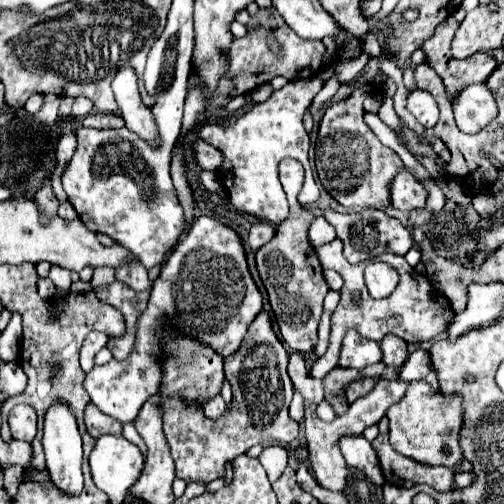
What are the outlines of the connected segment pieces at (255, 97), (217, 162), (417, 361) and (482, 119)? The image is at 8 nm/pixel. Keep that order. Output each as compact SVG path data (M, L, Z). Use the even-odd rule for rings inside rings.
M270 83L262 84L261 86L257 86L253 92L251 92L251 99L255 103L261 103L268 99L268 97L272 94L273 88Z
M197 140L193 144L193 154L195 154L195 162L199 168L203 170L217 170L223 162L223 156L217 148L213 148L211 144L203 142L203 140Z
M413 352L407 362L399 370L399 380L413 382L413 380L425 380L425 376L431 370L431 358L429 352Z
M471 84L453 100L453 112L461 132L477 134L497 116L497 104L485 84Z

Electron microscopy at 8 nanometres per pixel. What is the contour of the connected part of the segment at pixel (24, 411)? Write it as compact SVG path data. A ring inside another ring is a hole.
M19 404L15 406L8 418L12 438L23 440L23 442L33 442L37 434L37 414L35 408L29 404Z

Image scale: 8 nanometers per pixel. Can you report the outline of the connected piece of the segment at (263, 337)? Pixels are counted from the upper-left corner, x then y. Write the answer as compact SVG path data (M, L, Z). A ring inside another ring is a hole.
M261 312L249 326L247 336L243 338L243 344L239 346L239 350L225 358L225 376L233 388L233 400L227 406L227 410L223 412L223 416L219 416L219 420L211 420L203 414L203 410L199 406L191 406L185 404L183 398L179 396L169 396L167 400L161 400L161 408L163 408L163 432L167 438L167 444L171 448L171 456L175 460L175 474L177 478L183 478L187 484L189 482L211 482L217 480L225 474L227 464L231 464L235 460L235 456L245 454L251 446L261 444L265 440L283 440L287 444L291 444L297 436L299 436L299 424L295 420L291 420L289 416L289 404L293 398L293 384L287 376L287 350L281 344L281 340L275 336L273 328L271 328L271 320L265 312Z

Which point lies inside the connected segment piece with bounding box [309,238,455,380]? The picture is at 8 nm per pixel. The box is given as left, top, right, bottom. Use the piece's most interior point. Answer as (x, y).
(412, 312)

